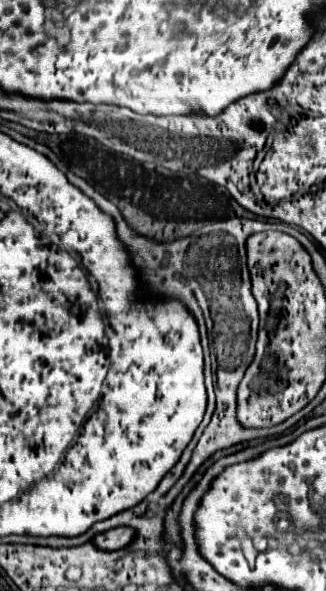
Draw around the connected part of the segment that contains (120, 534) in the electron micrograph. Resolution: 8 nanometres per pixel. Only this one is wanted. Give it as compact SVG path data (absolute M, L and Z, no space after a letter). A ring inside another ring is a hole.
M120 526L114 530L108 530L104 534L98 534L94 538L94 544L102 550L122 550L124 546L132 544L132 540L136 538L136 530L130 526Z

